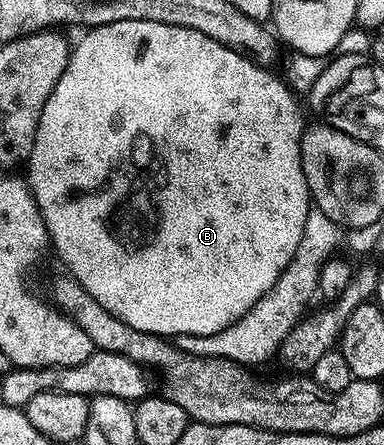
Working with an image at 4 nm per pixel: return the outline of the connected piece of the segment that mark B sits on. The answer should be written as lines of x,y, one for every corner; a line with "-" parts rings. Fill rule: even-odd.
127,19
125,23
108,23
104,27
87,29
81,35
78,42
73,42
64,75
60,75
56,87
52,87
52,95
48,95
44,103
44,111
40,111
36,143
25,166
27,169
24,169
50,233
53,252
58,252
59,259
70,268
69,276
78,281
104,311
116,315
116,319
128,323
128,327
136,327
136,331
163,339
180,335
208,336
224,331
244,316
274,286
276,279
280,279
284,267
288,267
296,255
296,247
300,247
304,223
308,223
308,215
312,212
300,155
304,128
298,124
298,116
292,115
292,99
296,93
277,72
271,71
270,81
262,81
258,93
254,93
254,101
250,101
250,81
246,81
246,89
242,89
242,77
250,77
250,73
238,73
238,61
247,65
250,58
188,27
-
250,105
254,105
254,121
258,121
258,125
254,125
254,129
258,129
254,141
250,141
-
254,149
262,149
262,161
258,161

